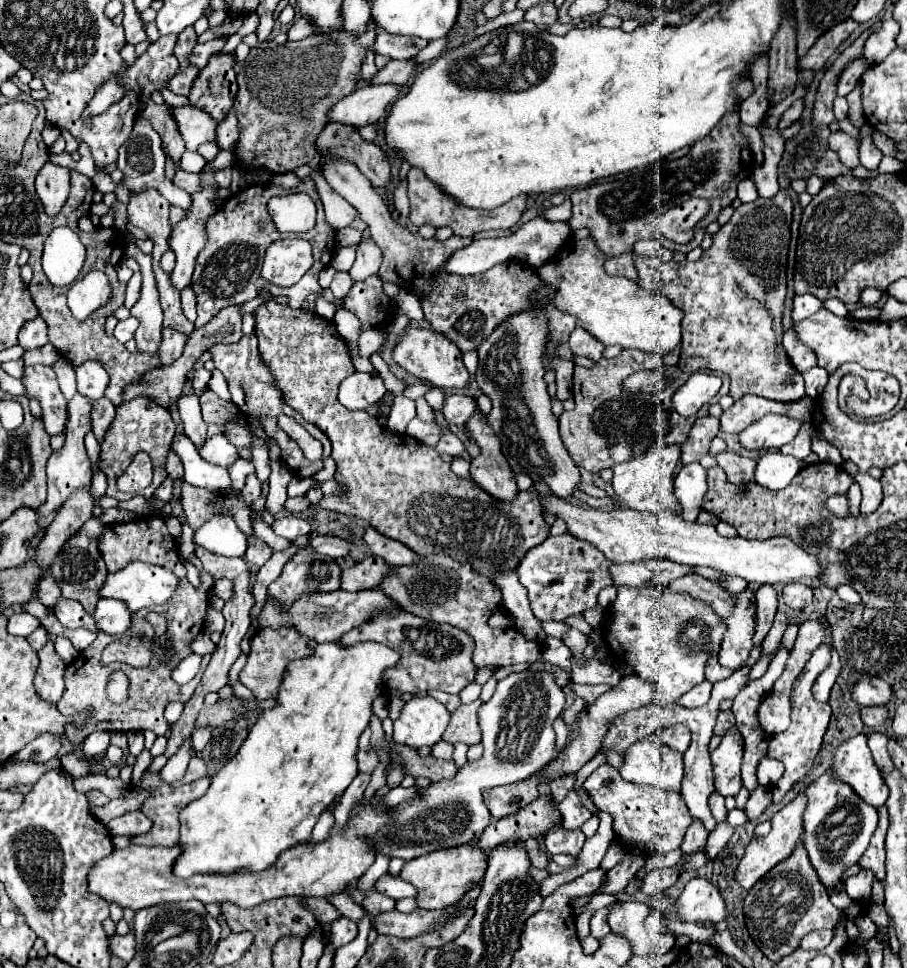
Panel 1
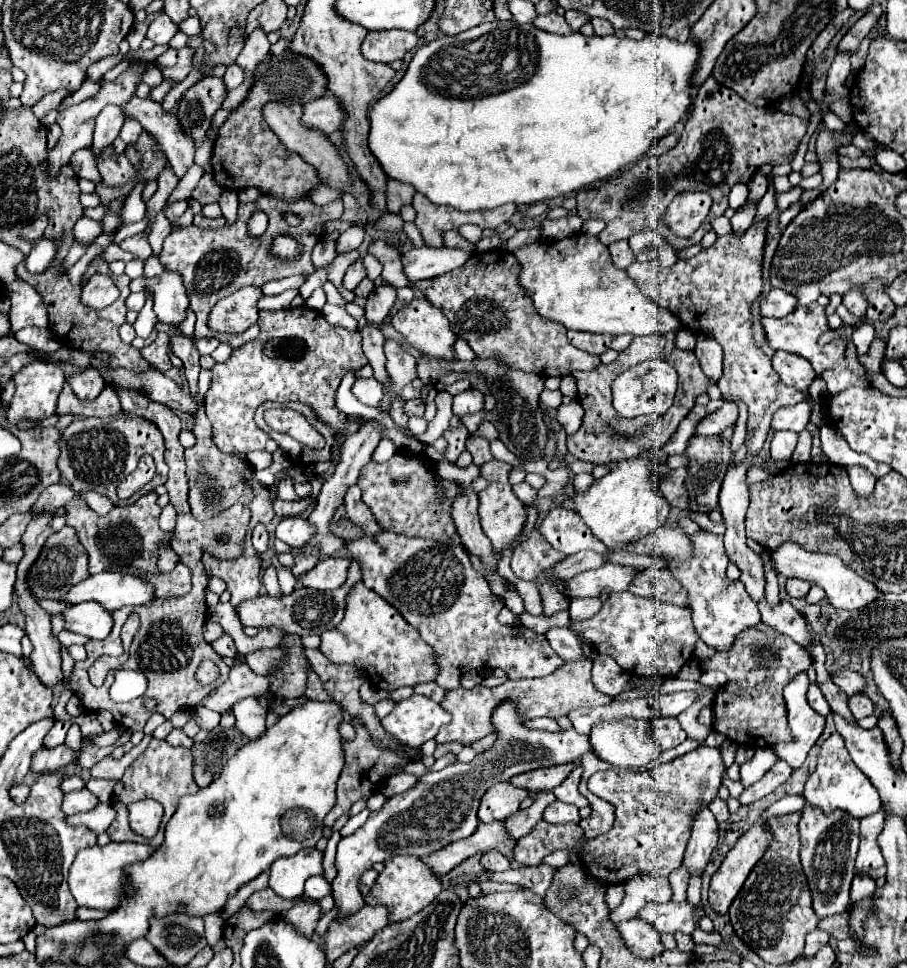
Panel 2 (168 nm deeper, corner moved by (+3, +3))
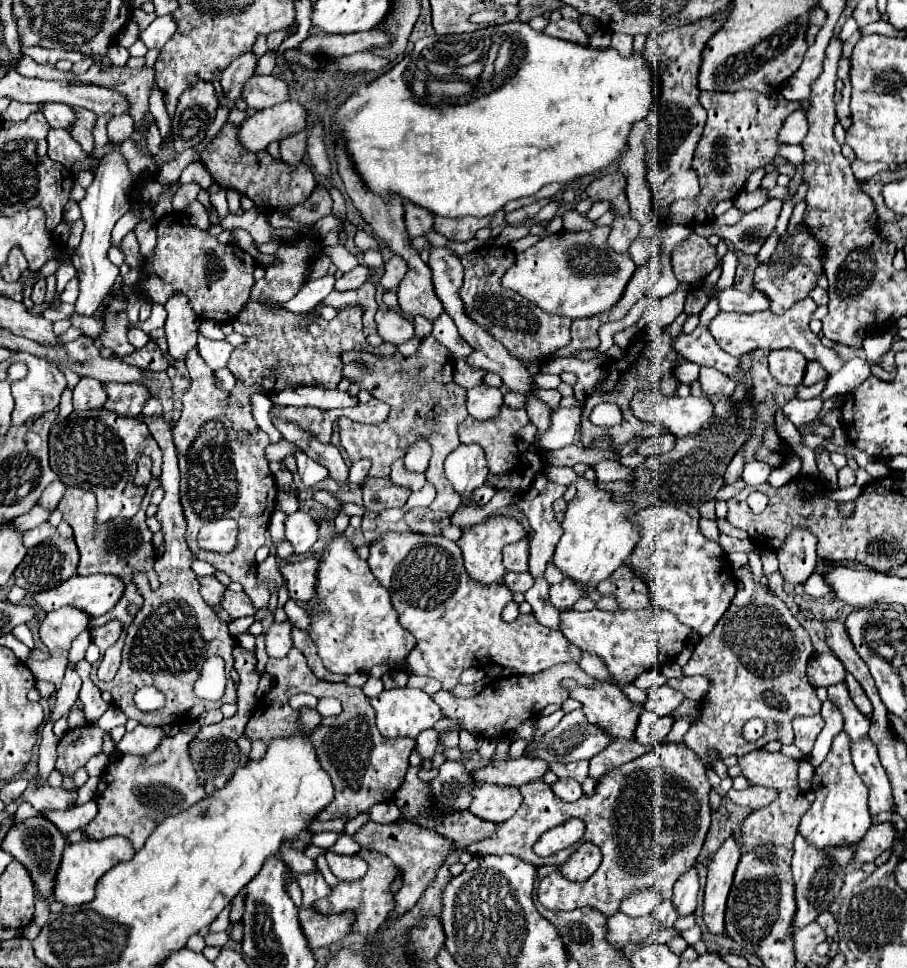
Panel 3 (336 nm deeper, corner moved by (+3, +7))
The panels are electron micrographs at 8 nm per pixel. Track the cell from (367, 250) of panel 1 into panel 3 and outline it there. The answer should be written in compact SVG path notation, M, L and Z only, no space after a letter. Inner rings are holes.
M356 265L352 271L344 273L338 281L336 281L336 289L338 291L348 291L348 289L358 289L362 287L366 281L372 279L372 269L366 265Z

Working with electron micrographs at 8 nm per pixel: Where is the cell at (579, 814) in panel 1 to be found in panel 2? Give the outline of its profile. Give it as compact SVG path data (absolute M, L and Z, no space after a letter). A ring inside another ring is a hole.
M576 767L576 769L554 789L554 795L556 795L558 799L566 799L566 803L574 803L576 807L586 807L586 805L588 805L588 799L578 791L580 777L582 777L582 767Z

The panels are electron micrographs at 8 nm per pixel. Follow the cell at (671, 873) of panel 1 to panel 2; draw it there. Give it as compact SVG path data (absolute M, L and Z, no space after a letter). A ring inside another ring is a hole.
M632 877L626 881L626 895L622 905L610 913L614 923L632 919L646 903L668 903L672 897L666 877Z

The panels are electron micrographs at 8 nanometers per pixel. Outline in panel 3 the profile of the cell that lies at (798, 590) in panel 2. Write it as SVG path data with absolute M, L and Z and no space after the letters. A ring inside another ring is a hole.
M796 529L786 537L782 549L776 553L784 581L794 585L806 583L818 563L816 543L816 537L806 529Z

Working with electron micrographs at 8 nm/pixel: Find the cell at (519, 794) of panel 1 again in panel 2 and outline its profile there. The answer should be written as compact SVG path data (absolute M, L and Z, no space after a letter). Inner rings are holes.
M496 783L484 793L480 801L480 809L478 809L478 819L482 823L506 819L508 815L520 809L520 803L526 797L528 797L528 791L522 791L510 783Z

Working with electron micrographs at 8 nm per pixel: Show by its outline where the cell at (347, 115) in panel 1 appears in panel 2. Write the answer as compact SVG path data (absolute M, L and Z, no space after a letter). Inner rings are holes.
M322 95L314 101L308 101L302 107L302 125L306 129L322 131L330 135L338 129L338 123L342 121L342 111L338 111L338 103L334 103L334 95Z

